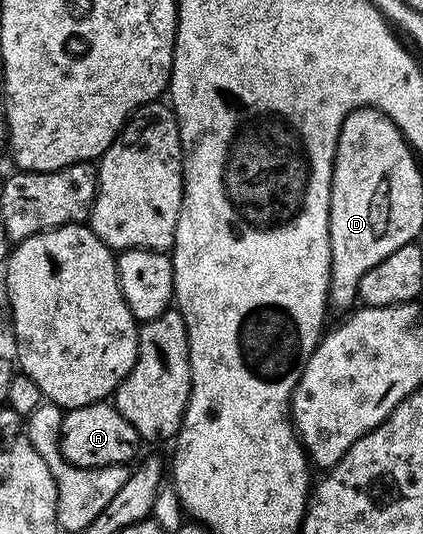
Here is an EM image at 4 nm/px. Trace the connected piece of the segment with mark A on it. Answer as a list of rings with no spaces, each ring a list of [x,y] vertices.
[[[108,401],[64,411],[61,420],[61,451],[71,464],[88,467],[123,466],[138,457],[137,445],[139,439],[135,428],[131,428],[131,424],[127,424],[127,420],[123,420],[117,411],[116,405]]]

